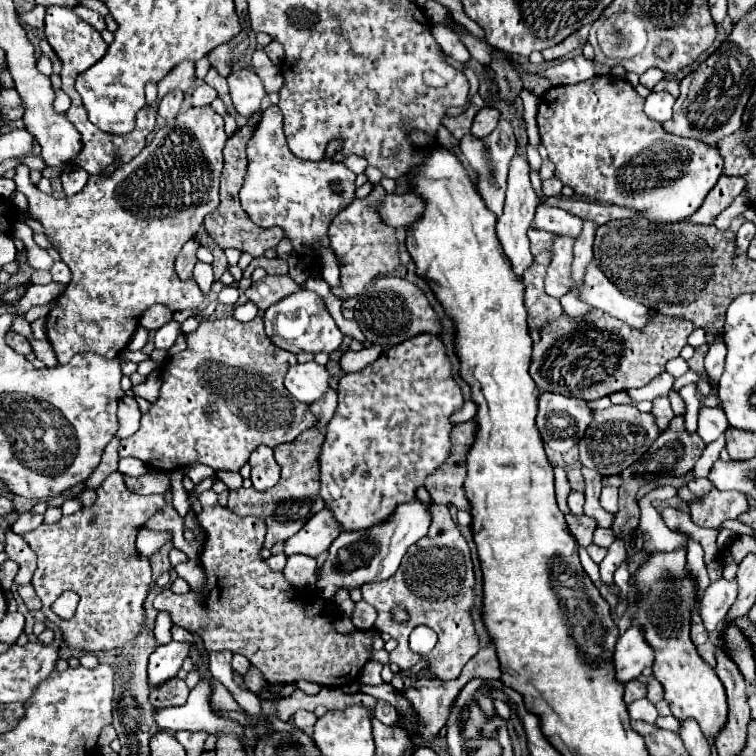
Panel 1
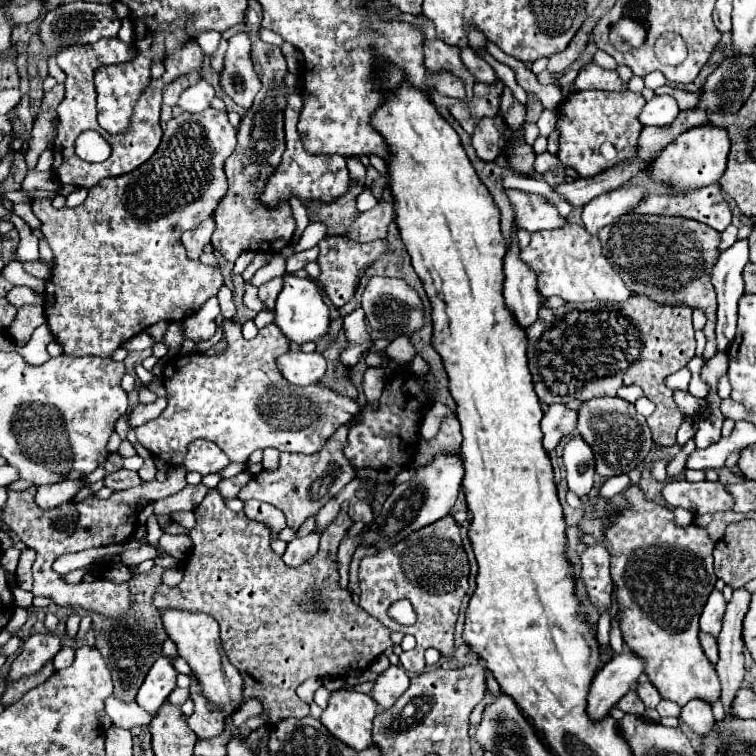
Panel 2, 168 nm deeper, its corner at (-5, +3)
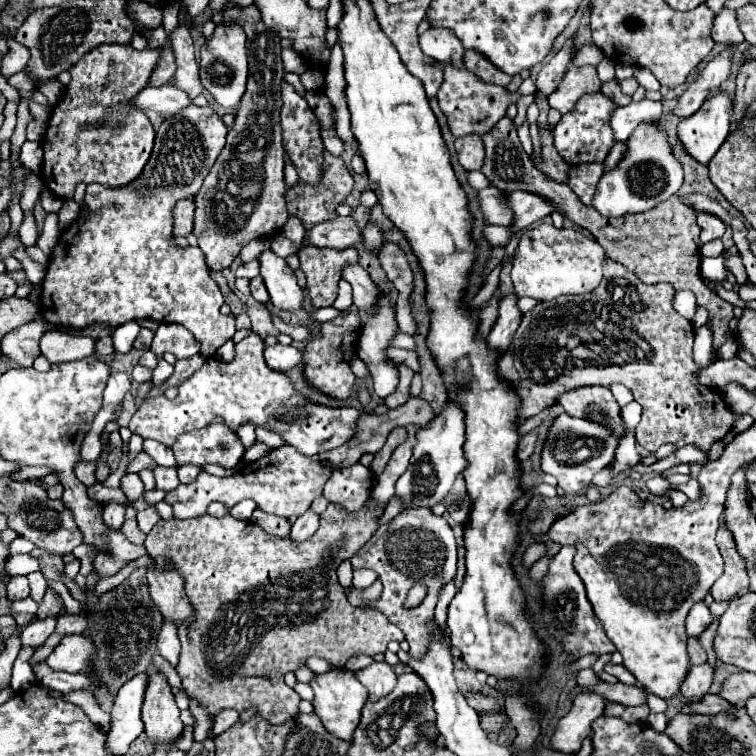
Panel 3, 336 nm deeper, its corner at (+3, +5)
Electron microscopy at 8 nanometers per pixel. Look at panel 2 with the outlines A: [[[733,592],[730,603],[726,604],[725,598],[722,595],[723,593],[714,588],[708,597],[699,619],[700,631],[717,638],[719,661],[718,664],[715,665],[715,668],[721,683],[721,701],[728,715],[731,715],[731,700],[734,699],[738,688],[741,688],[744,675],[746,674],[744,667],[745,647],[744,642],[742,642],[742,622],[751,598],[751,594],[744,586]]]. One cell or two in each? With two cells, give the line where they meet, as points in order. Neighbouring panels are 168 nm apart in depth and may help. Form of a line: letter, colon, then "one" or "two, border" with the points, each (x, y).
A: two, border (727, 604), (722, 615), (717, 637)

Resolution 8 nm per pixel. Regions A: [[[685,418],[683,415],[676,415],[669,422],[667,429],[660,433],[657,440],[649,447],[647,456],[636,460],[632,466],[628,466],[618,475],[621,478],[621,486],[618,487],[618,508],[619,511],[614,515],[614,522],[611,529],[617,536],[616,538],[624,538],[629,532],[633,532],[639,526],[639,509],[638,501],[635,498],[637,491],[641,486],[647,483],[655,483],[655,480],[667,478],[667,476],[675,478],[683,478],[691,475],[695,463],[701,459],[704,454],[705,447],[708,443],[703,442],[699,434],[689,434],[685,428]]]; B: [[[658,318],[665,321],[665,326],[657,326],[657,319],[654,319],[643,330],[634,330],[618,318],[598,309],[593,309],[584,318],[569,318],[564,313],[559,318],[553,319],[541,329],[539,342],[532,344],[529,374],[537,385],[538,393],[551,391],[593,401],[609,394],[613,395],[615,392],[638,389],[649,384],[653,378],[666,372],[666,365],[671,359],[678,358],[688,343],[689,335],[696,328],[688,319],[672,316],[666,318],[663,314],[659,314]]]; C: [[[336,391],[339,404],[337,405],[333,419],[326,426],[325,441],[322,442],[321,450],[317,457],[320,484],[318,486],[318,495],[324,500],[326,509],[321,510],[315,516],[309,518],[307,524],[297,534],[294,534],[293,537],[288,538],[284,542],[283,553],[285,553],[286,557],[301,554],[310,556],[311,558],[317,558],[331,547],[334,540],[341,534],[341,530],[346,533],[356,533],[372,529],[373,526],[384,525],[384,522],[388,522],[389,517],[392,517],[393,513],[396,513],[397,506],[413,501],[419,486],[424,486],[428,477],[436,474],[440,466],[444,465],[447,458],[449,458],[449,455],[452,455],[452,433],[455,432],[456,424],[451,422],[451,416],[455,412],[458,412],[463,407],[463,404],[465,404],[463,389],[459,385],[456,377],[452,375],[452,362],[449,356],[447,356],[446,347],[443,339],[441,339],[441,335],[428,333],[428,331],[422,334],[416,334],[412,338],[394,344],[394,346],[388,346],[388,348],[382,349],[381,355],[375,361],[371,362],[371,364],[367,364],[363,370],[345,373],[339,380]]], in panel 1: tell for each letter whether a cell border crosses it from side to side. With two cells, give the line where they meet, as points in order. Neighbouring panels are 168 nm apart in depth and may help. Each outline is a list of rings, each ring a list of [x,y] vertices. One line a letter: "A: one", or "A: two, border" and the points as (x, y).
A: one
B: one
C: two, border (326, 509), (332, 514), (332, 518), (341, 529)

